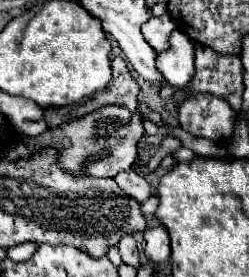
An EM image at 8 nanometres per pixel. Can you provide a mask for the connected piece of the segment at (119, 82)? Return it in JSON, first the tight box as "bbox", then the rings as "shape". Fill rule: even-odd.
{"bbox":[88,57,140,111],"shape":[[[114,57],[112,59],[112,79],[104,91],[98,91],[92,95],[92,99],[88,99],[90,111],[102,105],[124,105],[130,111],[134,111],[138,105],[136,103],[138,91],[140,91],[140,85],[130,75],[126,61],[122,57]]]}

